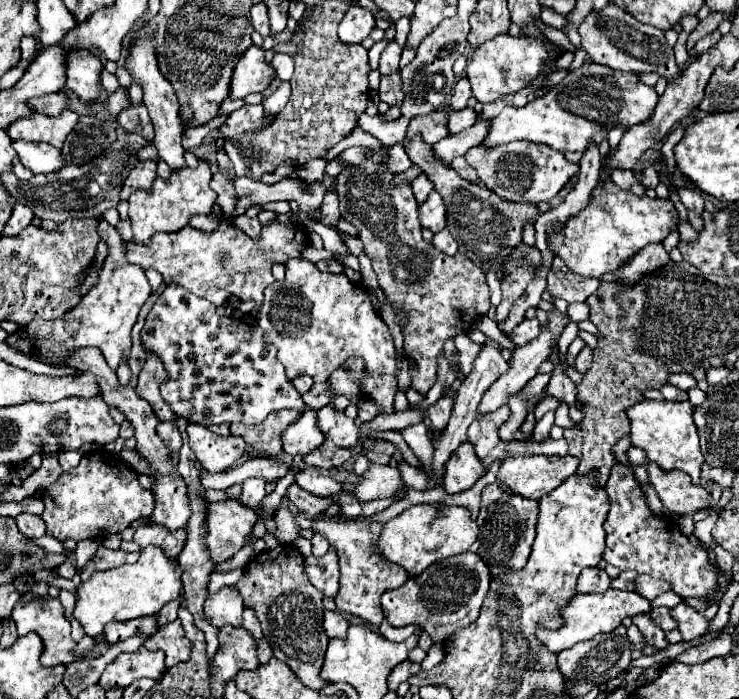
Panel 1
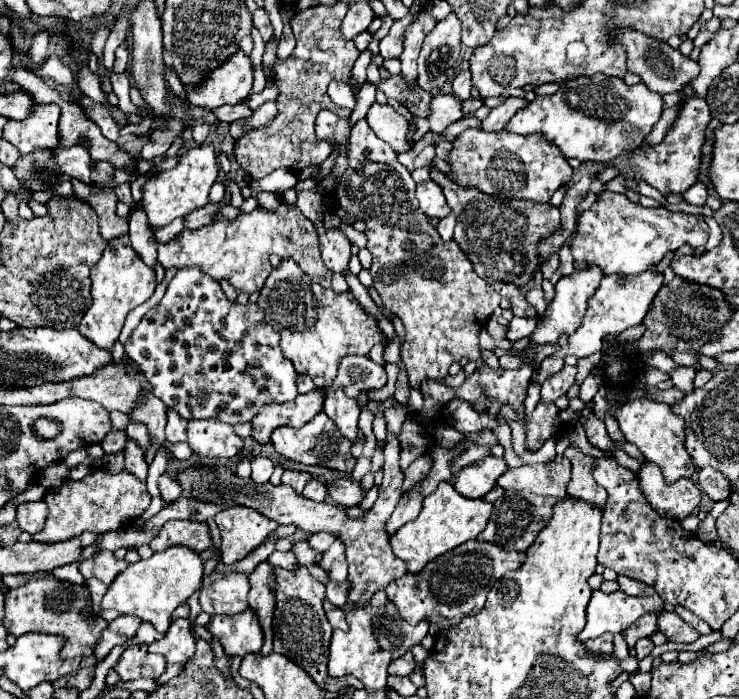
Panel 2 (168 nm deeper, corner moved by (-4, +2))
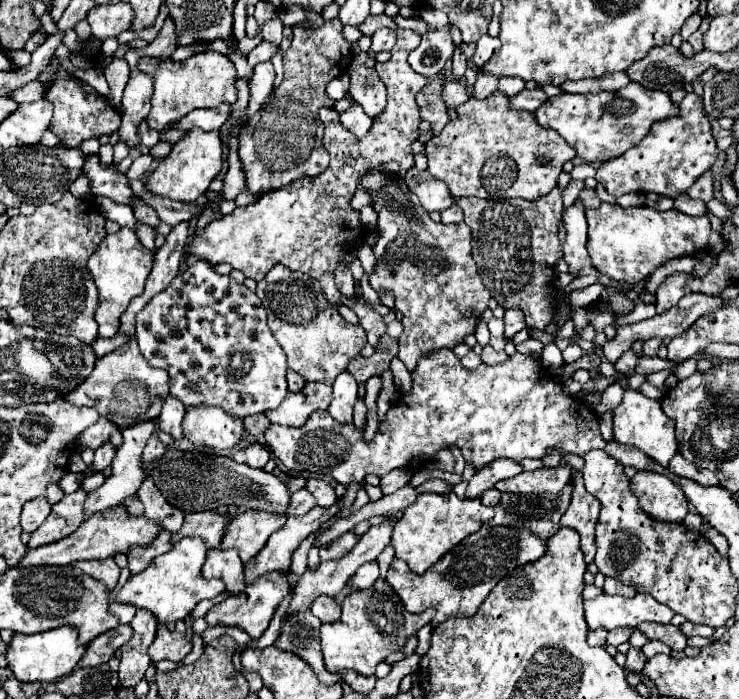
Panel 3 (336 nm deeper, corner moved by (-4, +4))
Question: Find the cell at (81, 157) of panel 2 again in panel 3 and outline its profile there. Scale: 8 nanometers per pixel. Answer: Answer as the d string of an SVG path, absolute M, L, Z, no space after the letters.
M98 154L84 156L82 172L90 180L90 190L94 196L108 196L114 202L128 204L132 190L128 186L126 174L118 174L116 170L112 170L112 166L102 164Z

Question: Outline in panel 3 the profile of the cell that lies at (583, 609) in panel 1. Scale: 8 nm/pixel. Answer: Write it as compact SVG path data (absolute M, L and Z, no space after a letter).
M600 594L594 600L586 600L584 610L590 630L614 630L620 626L638 626L642 622L666 624L674 616L672 608L660 604L654 596L648 594L636 594L634 598Z

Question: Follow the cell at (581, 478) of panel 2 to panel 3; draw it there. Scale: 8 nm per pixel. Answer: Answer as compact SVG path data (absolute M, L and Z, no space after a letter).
M578 470L572 472L570 486L572 486L572 500L570 500L568 510L562 516L560 524L562 526L570 526L576 532L580 532L582 550L584 550L586 562L592 562L594 554L596 554L594 528L596 528L600 504L598 504L598 500L592 494L586 492L586 488L582 484L582 472L578 472Z

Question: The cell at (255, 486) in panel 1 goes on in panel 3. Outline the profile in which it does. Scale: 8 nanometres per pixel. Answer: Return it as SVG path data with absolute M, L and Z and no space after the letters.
M252 444L252 446L246 448L246 458L248 458L246 460L248 466L252 466L252 468L264 468L266 462L270 460L270 452L262 444Z

